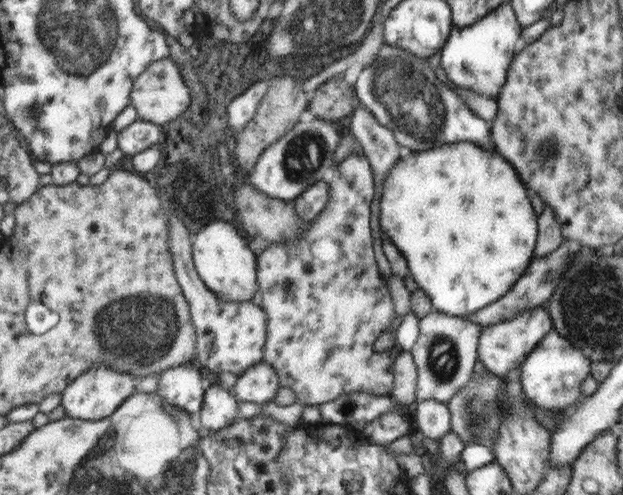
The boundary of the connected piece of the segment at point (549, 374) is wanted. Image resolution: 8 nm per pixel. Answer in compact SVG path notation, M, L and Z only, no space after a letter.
M551 329L538 346L527 354L522 363L520 379L523 393L531 403L535 403L535 407L543 411L557 413L561 409L573 408L573 403L584 396L591 385L589 380L591 362L579 348L575 348L564 336Z

